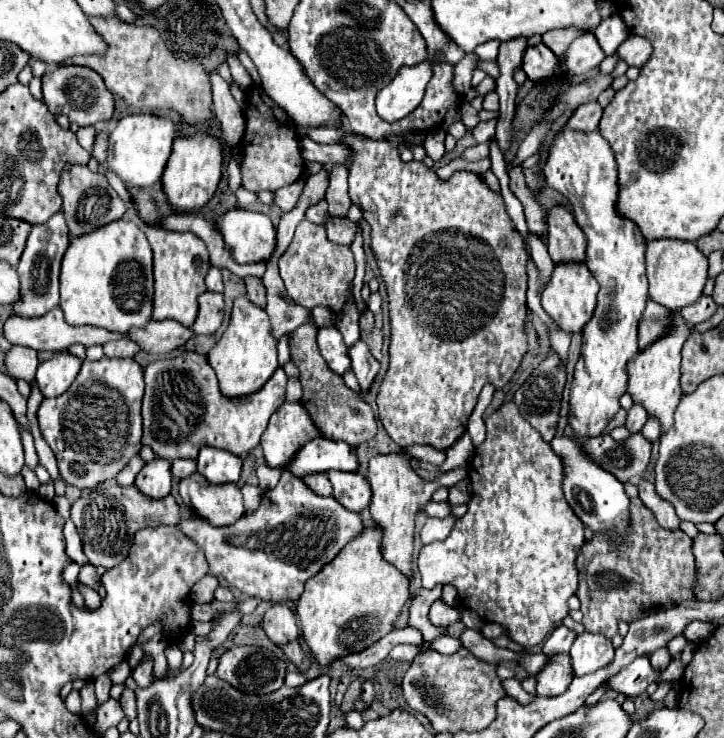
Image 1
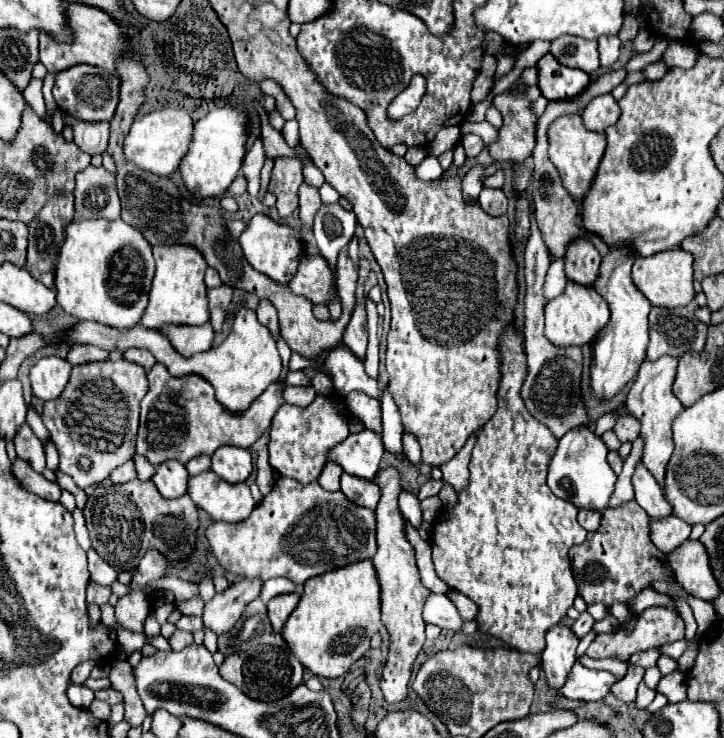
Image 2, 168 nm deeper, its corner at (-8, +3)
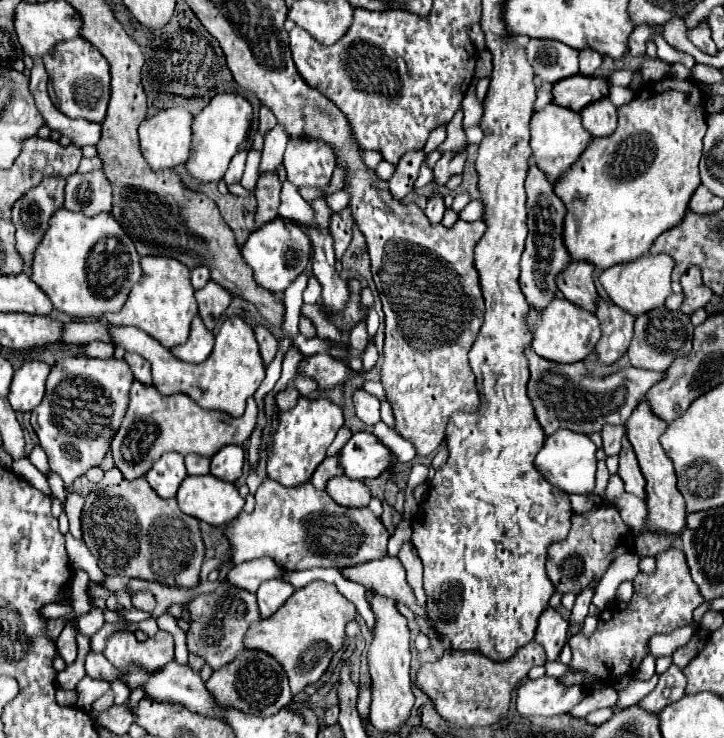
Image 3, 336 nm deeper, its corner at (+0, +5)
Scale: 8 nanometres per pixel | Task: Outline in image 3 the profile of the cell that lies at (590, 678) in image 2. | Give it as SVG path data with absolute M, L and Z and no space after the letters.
M542 676L538 680L526 680L524 684L520 684L516 690L514 704L516 704L516 710L524 716L556 716L556 714L566 714L584 696L586 696L586 692L580 686L562 686L556 678Z

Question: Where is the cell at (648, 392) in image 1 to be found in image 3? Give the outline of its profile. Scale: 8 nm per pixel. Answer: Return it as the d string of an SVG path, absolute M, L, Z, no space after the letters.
M642 400L638 404L638 408L632 412L632 416L628 418L626 430L628 430L628 440L634 446L640 470L646 478L646 508L648 508L646 530L652 534L660 534L660 532L662 534L680 534L686 524L686 510L684 510L684 496L680 496L680 492L676 488L674 466L660 446L660 436L666 430L666 422L656 418L650 412L646 400Z

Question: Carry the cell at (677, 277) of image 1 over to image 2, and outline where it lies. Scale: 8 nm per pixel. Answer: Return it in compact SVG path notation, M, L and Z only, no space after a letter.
M672 248L666 252L658 252L652 256L638 256L632 268L632 280L634 284L646 294L646 298L652 302L652 306L664 306L664 308L678 308L688 306L696 292L694 292L694 258L682 248Z

